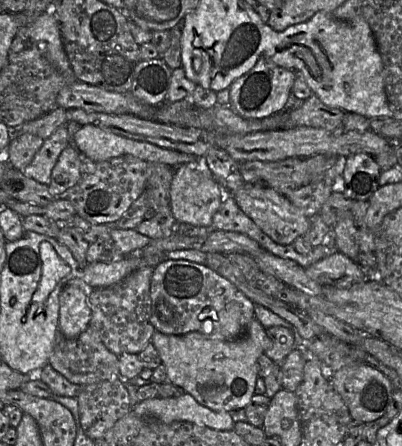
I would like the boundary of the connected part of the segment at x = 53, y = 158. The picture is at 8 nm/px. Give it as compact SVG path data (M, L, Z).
M77 125L61 126L45 139L32 162L22 171L24 175L48 186L60 154L66 147L72 145L71 139L75 126Z

